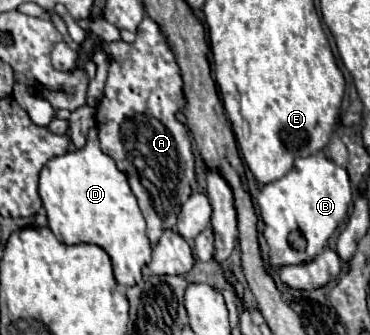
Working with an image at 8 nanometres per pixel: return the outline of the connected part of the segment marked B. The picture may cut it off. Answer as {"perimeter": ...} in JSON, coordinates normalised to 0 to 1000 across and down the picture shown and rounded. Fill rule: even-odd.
{"perimeter":[[[873,457],[803,469],[792,504],[770,528],[711,552],[695,606],[700,606],[705,648],[716,660],[711,701],[732,743],[732,767],[727,767],[732,791],[765,797],[792,785],[824,785],[878,743],[889,707],[905,696],[916,666],[938,648],[938,624],[949,606],[943,522],[927,499],[900,487]],[[797,684],[808,684],[830,719],[830,737],[819,749],[792,743],[776,719],[781,696]]]}

